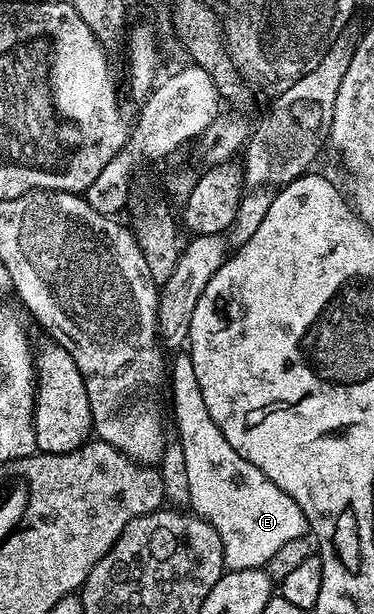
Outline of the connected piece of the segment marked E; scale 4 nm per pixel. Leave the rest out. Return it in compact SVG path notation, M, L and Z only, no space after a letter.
M184 354L176 361L171 361L170 374L172 370L172 412L176 415L175 431L178 433L181 444L182 453L186 458L186 473L189 483L188 504L191 511L195 515L202 517L206 522L210 522L210 526L214 526L214 530L218 530L218 538L222 538L222 550L224 551L224 566L228 570L246 570L247 568L264 568L270 558L274 558L274 554L278 554L278 546L286 546L286 542L291 542L293 538L305 535L309 531L308 520L302 514L302 510L298 506L298 502L294 502L294 498L290 498L290 494L286 494L282 490L278 490L278 486L274 486L274 482L270 482L262 474L262 470L258 470L258 466L254 466L250 462L246 462L246 458L242 458L230 446L230 442L226 442L226 438L222 434L222 430L218 430L218 426L214 422L214 418L210 418L210 410L206 410L206 402L202 399L202 386L198 386L198 378L194 374L194 362L191 355Z

